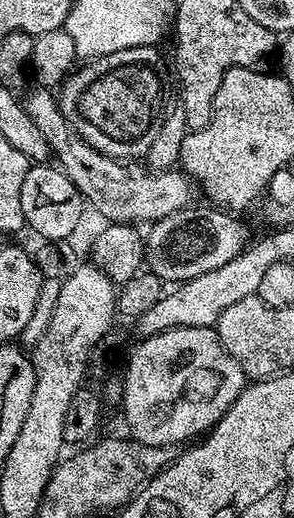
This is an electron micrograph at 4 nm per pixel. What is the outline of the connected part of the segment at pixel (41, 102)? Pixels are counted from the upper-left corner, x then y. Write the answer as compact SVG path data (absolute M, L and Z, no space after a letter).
M38 87L35 90L35 93L30 98L25 98L24 101L28 115L32 119L32 123L36 123L37 129L44 134L44 139L48 139L48 147L57 167L66 173L68 179L75 184L79 192L82 193L82 200L85 201L85 204L91 210L94 208L100 216L107 217L105 219L107 222L115 225L134 225L135 223L142 223L138 221L153 223L181 209L191 208L193 201L190 200L193 199L194 193L196 194L196 186L185 173L179 171L177 168L154 172L147 168L141 160L122 160L116 157L109 157L107 153L96 151L96 147L89 145L74 130L72 123L68 123L64 111L58 106L57 96L49 89Z

